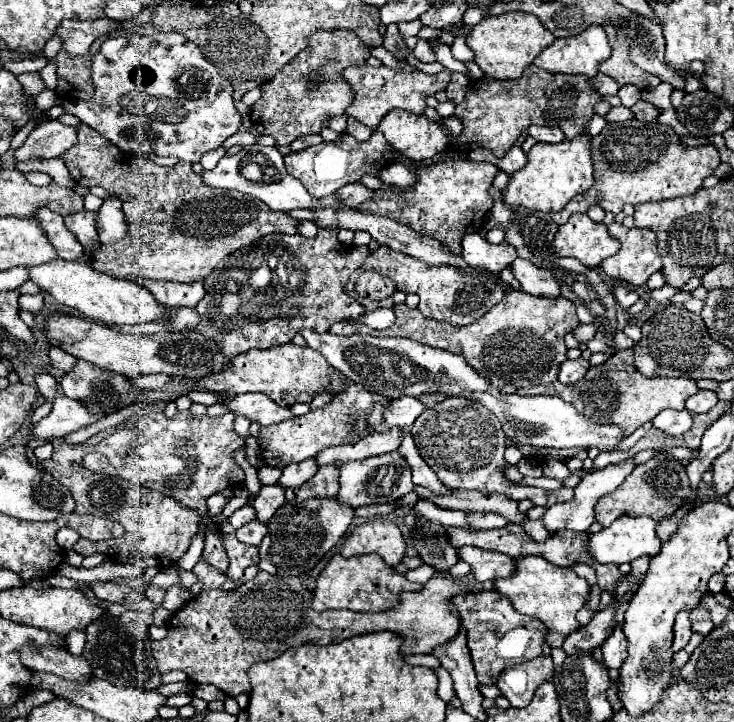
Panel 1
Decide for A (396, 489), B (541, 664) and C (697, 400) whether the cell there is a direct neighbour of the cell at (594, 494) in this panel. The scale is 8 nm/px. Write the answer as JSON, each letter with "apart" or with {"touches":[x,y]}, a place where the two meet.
{"A":"apart","B":"apart","C":"apart"}

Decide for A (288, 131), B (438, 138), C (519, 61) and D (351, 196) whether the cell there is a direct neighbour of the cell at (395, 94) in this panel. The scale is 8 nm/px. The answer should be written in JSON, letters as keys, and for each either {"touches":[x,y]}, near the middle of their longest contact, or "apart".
{"A":{"touches":[348,84]},"B":{"touches":[396,108]},"C":"apart","D":"apart"}

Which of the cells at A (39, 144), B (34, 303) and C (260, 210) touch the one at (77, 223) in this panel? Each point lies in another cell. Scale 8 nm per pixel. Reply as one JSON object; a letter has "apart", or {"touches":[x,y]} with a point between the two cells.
{"A":"apart","B":"apart","C":{"touches":[95,250]}}

